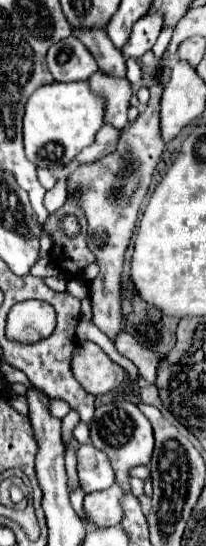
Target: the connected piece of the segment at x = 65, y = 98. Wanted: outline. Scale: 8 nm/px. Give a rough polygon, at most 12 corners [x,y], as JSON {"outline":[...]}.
{"outline":[[87,81],[41,85],[23,143],[37,167],[65,167],[105,125]]}

